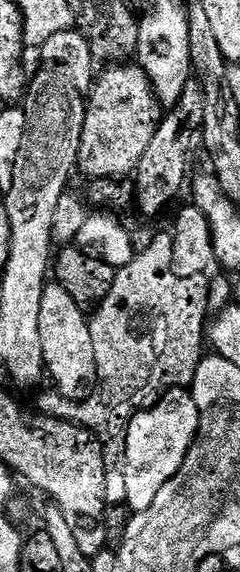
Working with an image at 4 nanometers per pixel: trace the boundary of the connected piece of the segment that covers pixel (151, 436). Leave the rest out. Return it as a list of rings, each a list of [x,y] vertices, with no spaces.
[[[185,388],[167,390],[149,410],[141,410],[126,428],[126,452],[123,463],[125,502],[130,511],[151,508],[159,488],[179,472],[191,444],[197,439],[199,408],[195,408],[192,393]]]

